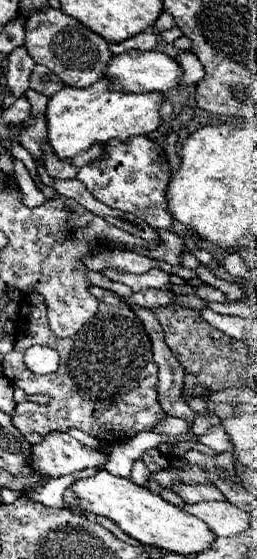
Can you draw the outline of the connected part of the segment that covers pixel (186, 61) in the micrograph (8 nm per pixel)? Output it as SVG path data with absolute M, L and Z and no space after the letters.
M180 52L176 56L176 62L182 68L182 78L180 78L180 86L194 86L198 84L198 80L204 76L204 66L200 64L200 60L196 58L194 52Z

